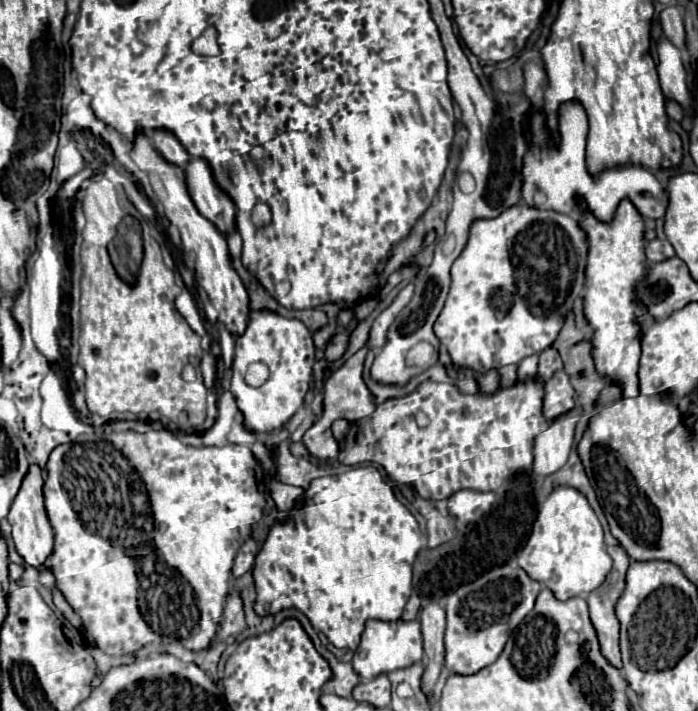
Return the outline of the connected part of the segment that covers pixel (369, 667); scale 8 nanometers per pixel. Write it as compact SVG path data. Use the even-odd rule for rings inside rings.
M370 620L366 622L366 630L362 634L362 642L358 650L354 652L352 666L362 680L370 680L370 678L376 678L378 674L388 674L388 672L412 666L414 662L420 662L422 656L424 656L424 650L422 650L422 634L420 634L418 620L410 620L410 622Z

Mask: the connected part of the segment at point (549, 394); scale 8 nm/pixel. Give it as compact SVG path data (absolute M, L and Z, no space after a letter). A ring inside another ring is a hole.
M556 372L550 380L546 380L546 396L544 396L544 416L546 420L556 420L568 414L576 406L576 392L570 384L566 372Z

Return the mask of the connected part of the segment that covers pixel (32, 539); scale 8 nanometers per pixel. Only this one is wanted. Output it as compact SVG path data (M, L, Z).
M30 464L28 474L22 480L20 492L14 498L14 502L10 506L10 512L8 512L8 522L12 524L12 538L14 538L16 550L26 560L28 566L36 566L36 568L42 566L44 560L50 556L52 540L54 540L52 526L50 526L48 516L46 516L46 510L44 510L44 496L42 496L42 484L44 484L44 480L42 480L40 472L42 472L40 466Z

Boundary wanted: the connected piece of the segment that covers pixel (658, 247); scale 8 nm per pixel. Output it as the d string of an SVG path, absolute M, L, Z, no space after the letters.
M654 238L654 240L646 242L644 254L646 254L646 260L648 260L648 262L662 262L662 260L674 256L674 248L670 246L668 240Z

